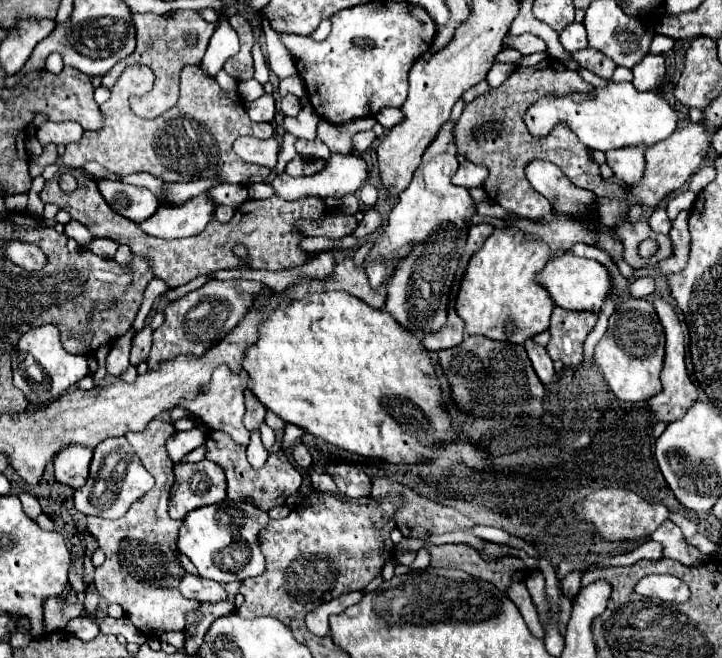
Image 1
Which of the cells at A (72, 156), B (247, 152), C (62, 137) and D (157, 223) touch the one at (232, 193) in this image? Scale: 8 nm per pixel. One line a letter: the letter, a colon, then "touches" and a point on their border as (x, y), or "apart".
A: touches (233, 183)
B: apart
C: apart
D: touches (212, 199)

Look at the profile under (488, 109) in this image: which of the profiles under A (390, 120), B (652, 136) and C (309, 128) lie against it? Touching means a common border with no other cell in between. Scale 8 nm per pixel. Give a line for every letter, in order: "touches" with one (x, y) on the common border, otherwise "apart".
A: apart
B: touches (557, 124)
C: apart

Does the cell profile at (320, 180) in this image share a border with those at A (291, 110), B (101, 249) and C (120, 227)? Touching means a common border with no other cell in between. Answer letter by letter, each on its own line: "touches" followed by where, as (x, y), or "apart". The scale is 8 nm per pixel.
A: apart
B: apart
C: touches (297, 198)

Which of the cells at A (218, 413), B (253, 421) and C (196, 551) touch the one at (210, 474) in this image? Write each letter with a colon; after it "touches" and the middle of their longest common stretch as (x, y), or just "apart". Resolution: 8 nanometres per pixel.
A: apart
B: apart
C: touches (203, 506)

